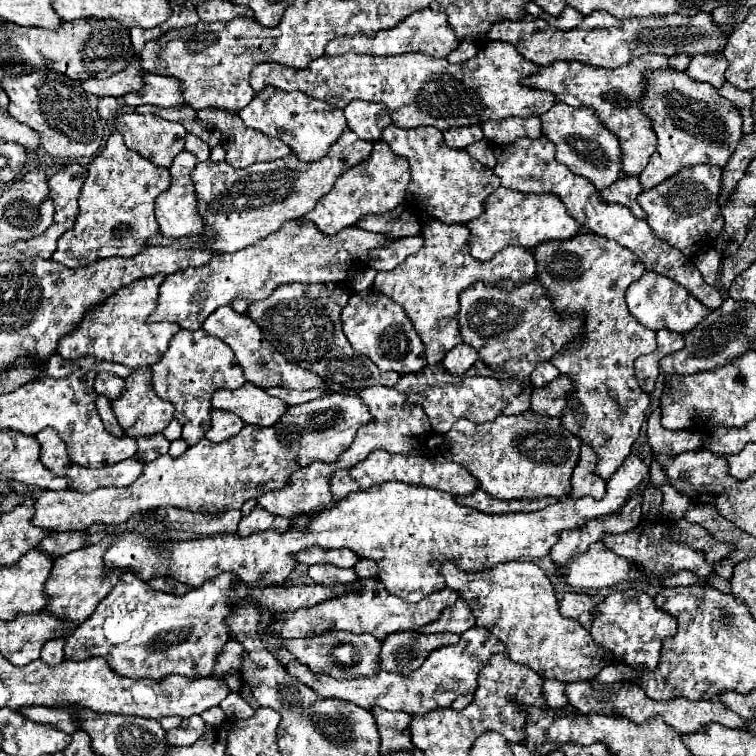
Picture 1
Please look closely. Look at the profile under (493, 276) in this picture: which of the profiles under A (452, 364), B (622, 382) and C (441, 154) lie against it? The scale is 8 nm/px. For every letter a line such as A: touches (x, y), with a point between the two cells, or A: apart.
A: touches (450, 349)
B: touches (534, 262)
C: touches (450, 224)

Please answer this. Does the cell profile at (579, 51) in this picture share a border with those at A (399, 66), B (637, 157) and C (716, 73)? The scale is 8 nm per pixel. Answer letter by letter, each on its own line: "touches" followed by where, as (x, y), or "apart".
A: touches (515, 49)
B: touches (605, 67)
C: touches (706, 54)

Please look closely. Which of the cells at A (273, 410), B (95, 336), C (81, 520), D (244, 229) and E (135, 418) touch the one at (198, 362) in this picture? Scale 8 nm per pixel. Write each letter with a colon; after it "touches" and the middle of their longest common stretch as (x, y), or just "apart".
A: touches (224, 388)
B: touches (167, 348)
C: touches (197, 442)
D: apart
E: touches (158, 394)

